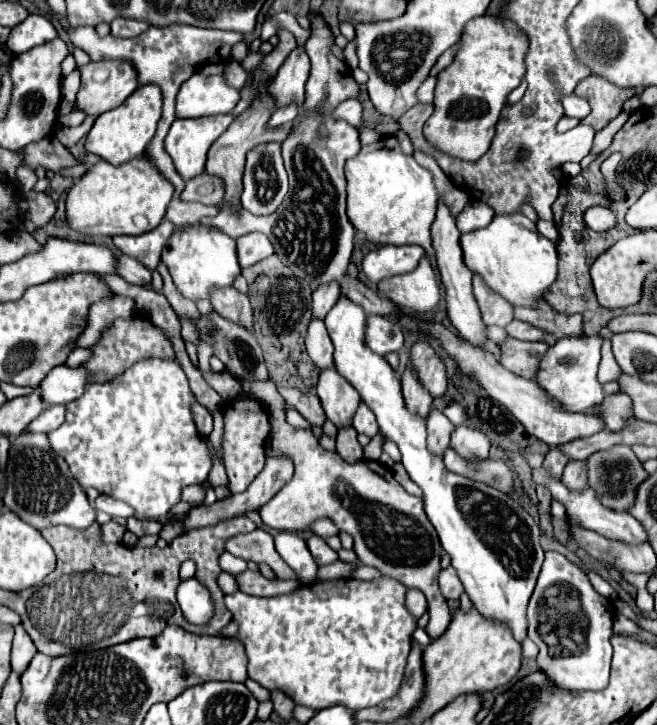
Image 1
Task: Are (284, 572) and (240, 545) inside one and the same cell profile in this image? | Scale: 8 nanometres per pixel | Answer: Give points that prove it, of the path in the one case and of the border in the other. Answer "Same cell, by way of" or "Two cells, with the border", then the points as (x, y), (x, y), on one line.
Same cell, by way of (280, 568)

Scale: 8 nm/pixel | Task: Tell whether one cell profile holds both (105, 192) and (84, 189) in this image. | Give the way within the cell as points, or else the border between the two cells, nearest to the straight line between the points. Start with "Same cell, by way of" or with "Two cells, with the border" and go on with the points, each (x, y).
Same cell, by way of (96, 196)

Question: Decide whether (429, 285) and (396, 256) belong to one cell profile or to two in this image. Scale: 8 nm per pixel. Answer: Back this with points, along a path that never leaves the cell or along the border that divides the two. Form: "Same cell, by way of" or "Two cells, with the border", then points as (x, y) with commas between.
Two cells, with the border (375, 287), (385, 278), (413, 272), (419, 265), (419, 262), (427, 256)

